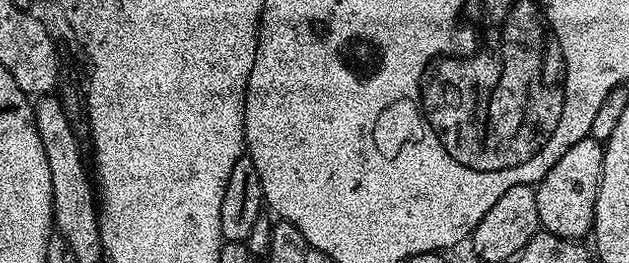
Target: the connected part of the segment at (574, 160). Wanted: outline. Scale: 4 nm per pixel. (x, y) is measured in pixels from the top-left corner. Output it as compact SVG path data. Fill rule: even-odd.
M593 138L574 142L558 162L535 185L538 202L538 218L541 229L558 238L567 240L585 239L584 235L593 231L596 223L596 199L602 178L605 145Z

